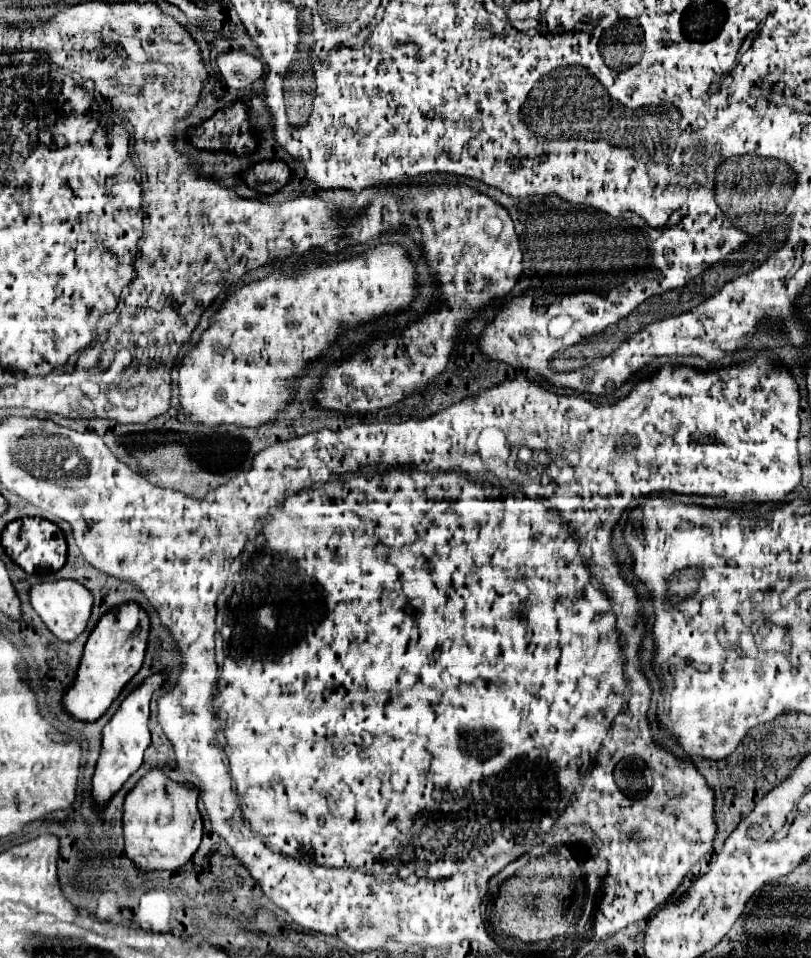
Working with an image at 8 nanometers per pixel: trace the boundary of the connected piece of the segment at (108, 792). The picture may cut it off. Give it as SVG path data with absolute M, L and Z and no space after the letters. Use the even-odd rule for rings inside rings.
M165 674L149 676L141 686L137 686L133 692L129 692L125 696L125 700L121 702L115 716L103 728L103 748L101 748L101 756L99 756L95 774L93 774L93 798L95 798L97 806L105 806L109 802L109 798L125 784L125 780L133 772L137 772L137 768L143 764L143 752L151 744L151 732L147 728L149 704L151 704L153 692L161 690L165 680L167 680ZM111 724L117 730L117 736L111 736Z

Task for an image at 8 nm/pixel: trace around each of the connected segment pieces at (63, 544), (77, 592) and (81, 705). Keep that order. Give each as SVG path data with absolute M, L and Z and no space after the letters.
M19 518L7 524L7 528L1 534L1 544L5 548L5 554L17 562L27 574L35 574L39 570L59 570L65 564L67 558L67 540L63 530L45 518Z
M57 580L57 582L47 582L41 586L35 586L29 590L29 600L31 600L33 610L45 622L45 626L59 640L65 640L65 642L75 640L85 630L89 614L91 614L91 606L93 606L93 594L75 580Z
M123 602L99 618L85 644L77 678L73 686L63 694L63 706L71 716L93 722L111 706L123 686L139 672L147 652L149 630L149 612L139 602Z

